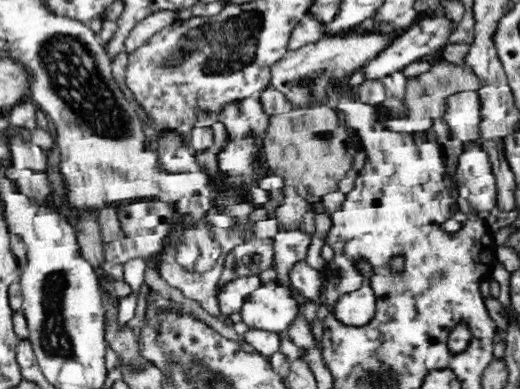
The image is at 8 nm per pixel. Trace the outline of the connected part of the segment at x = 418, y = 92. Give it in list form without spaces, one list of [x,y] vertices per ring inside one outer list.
[[[434,60],[430,71],[418,77],[410,78],[410,81],[408,81],[408,89],[405,89],[406,104],[414,109],[414,115],[428,117],[432,121],[431,132],[433,132],[437,143],[444,145],[450,138],[449,125],[444,119],[447,109],[446,99],[450,95],[461,91],[474,90],[478,92],[484,85],[486,85],[486,80],[481,75],[476,74],[474,68],[468,64],[453,64],[446,61]]]

